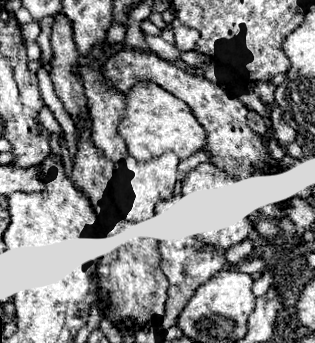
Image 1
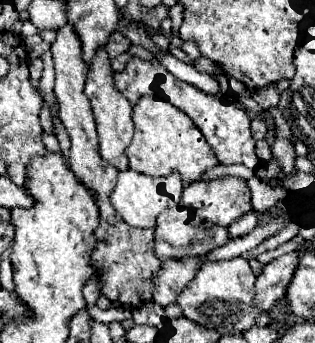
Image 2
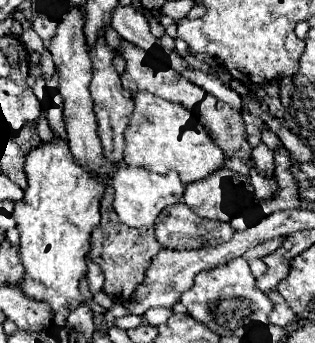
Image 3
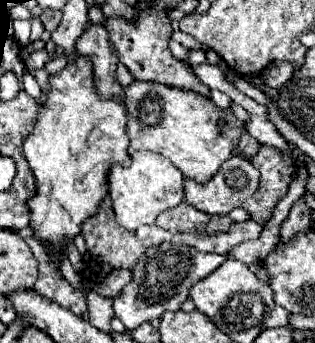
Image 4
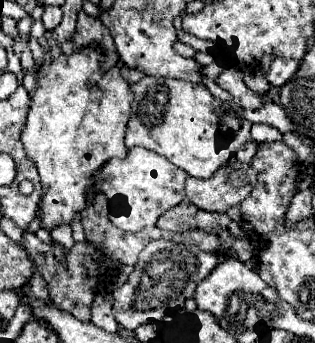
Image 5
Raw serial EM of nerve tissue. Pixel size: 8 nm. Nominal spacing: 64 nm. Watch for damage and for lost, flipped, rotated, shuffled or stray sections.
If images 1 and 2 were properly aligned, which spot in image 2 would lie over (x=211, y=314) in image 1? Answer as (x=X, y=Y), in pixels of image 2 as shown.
(x=208, y=299)

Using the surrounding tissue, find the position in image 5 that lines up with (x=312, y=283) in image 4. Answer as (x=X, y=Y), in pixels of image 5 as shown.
(x=312, y=283)

